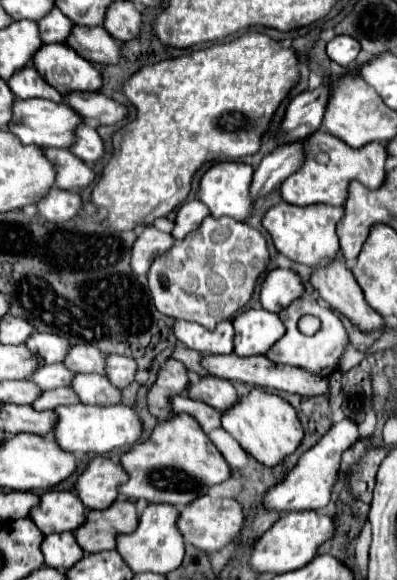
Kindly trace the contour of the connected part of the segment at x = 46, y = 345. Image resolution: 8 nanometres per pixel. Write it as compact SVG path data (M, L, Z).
M34 334L30 336L30 340L26 340L26 348L30 348L30 352L34 352L34 356L40 360L40 364L54 364L60 362L70 344L54 334Z

